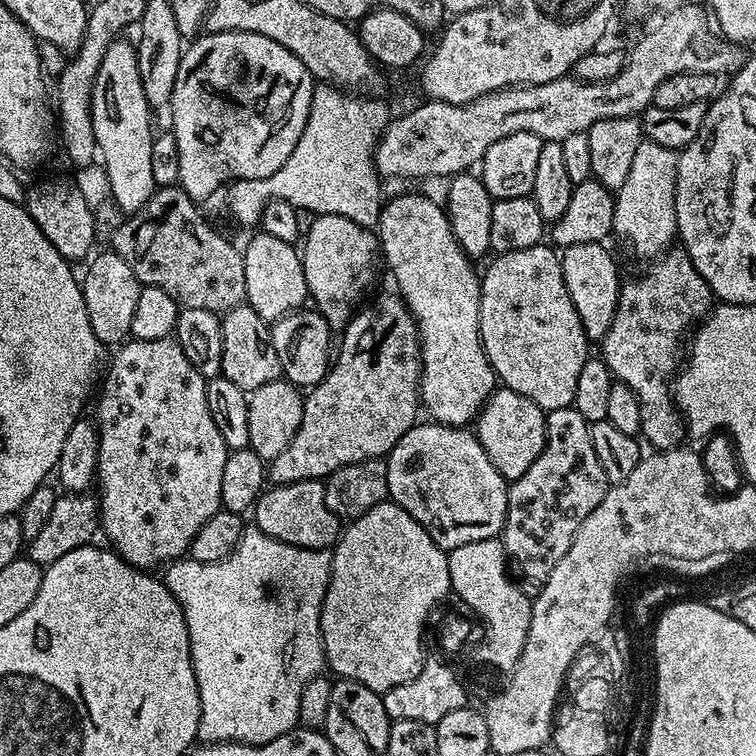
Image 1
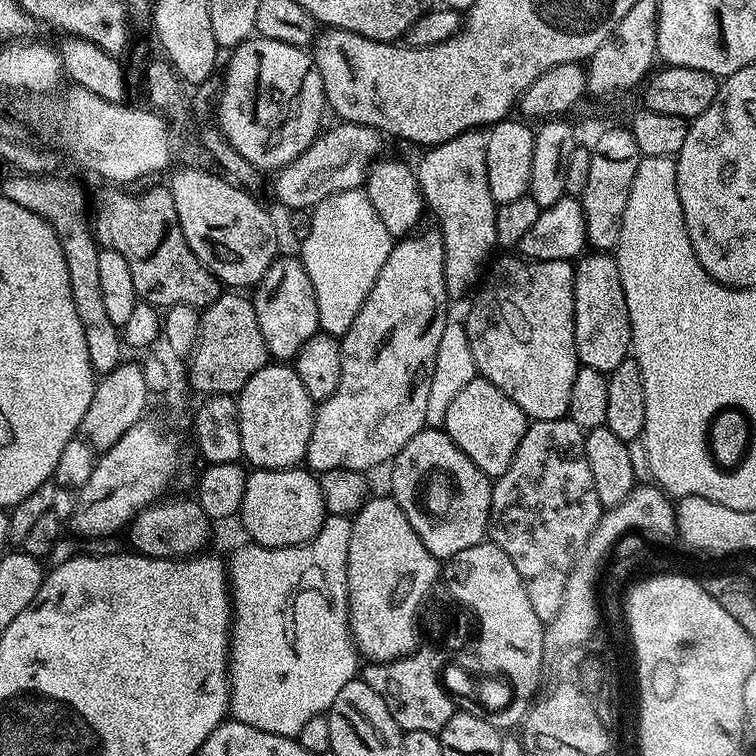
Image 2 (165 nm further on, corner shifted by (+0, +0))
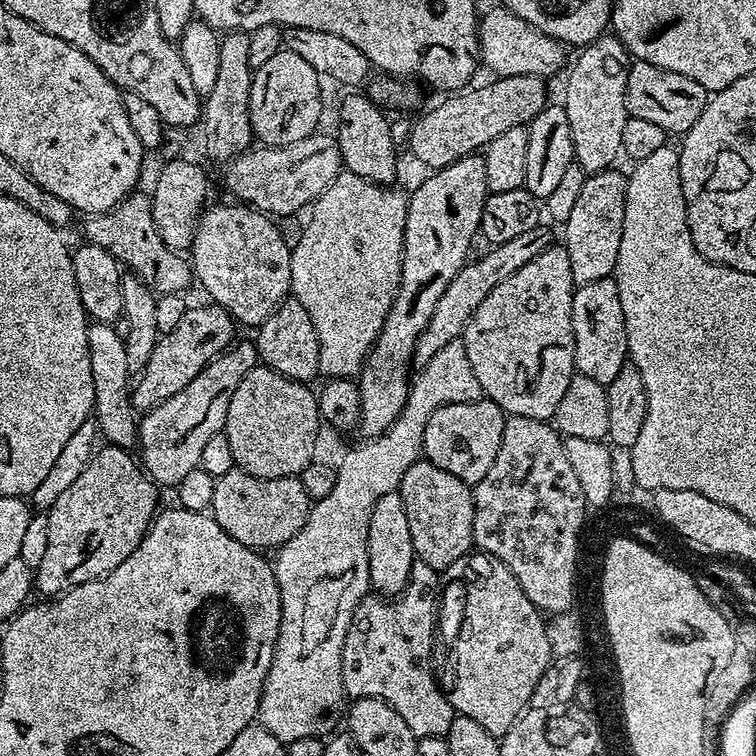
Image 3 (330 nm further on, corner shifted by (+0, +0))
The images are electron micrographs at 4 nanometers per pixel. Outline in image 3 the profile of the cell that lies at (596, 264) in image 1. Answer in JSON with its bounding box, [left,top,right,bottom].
[572,276,629,385]

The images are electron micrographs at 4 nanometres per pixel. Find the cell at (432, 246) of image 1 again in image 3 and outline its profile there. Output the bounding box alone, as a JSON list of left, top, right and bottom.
[338,94,396,186]

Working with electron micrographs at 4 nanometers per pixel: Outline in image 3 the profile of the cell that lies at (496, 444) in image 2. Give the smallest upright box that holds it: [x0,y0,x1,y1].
[422,398,506,486]

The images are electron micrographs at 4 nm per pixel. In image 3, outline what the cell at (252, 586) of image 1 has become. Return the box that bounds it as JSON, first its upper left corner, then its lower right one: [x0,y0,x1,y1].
[258,339,481,746]

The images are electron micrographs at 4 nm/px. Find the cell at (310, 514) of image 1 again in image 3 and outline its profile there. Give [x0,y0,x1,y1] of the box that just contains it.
[210,467,313,550]

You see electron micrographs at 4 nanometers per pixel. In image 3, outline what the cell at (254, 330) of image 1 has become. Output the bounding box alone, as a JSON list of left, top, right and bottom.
[130,307,238,413]

